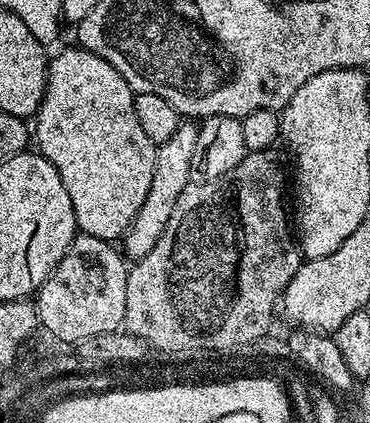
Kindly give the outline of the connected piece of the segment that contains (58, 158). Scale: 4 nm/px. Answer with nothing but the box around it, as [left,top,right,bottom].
[35,46,157,242]

